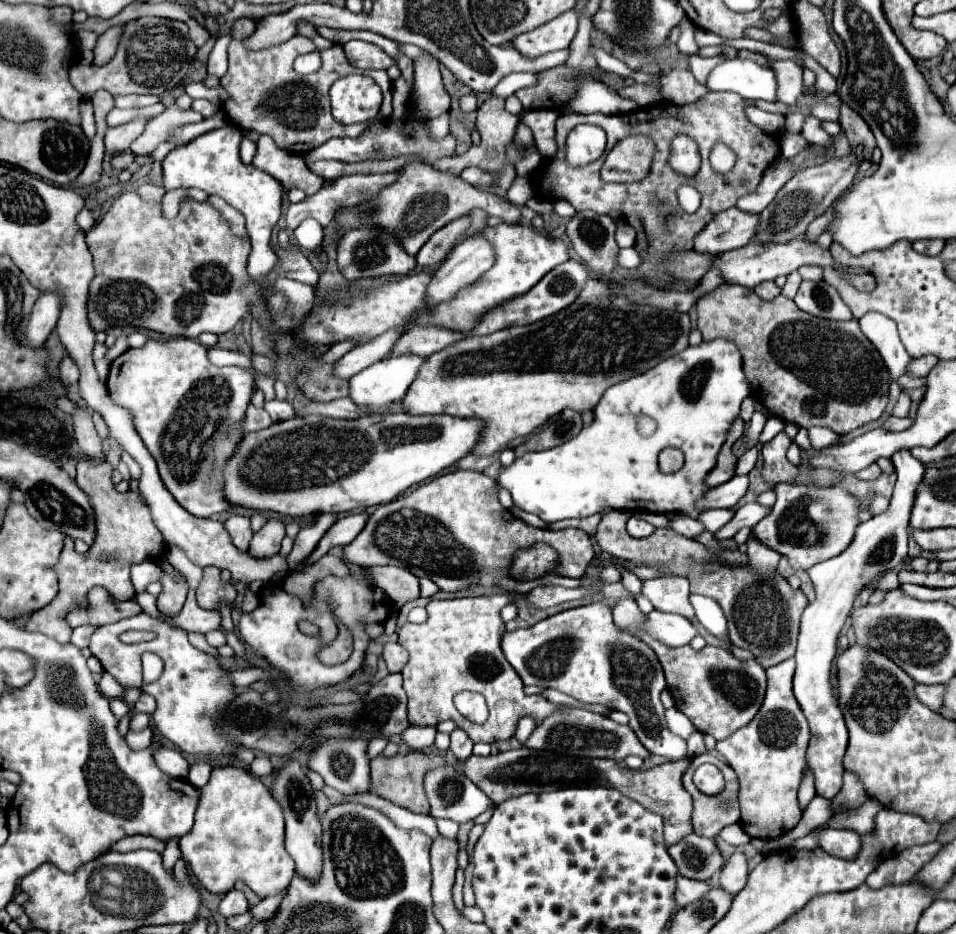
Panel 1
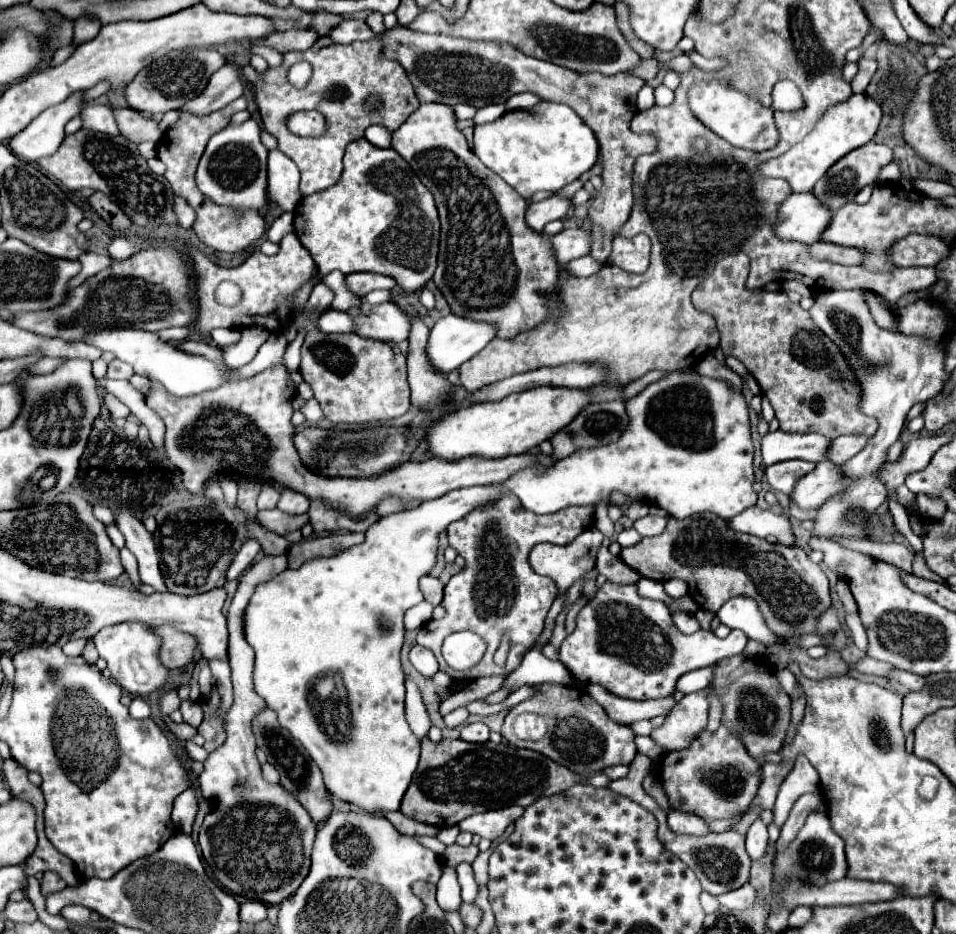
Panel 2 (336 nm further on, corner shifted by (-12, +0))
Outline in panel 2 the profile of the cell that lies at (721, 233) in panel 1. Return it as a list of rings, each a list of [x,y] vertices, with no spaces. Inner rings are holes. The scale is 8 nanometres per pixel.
[[[794,192],[778,212],[778,236],[800,242],[820,242],[822,230],[830,224],[830,208],[826,208],[816,194]]]

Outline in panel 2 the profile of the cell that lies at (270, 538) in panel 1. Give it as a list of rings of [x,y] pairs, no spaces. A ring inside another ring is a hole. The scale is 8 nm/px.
[[[282,490],[280,500],[278,500],[278,508],[288,514],[304,514],[308,512],[308,506],[310,506],[310,498],[294,490]]]

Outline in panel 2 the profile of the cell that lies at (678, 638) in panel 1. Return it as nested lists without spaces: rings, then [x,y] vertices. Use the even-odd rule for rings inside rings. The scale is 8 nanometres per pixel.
[[[746,596],[730,598],[716,614],[722,624],[742,630],[748,638],[764,646],[772,646],[774,642],[778,642],[778,638],[774,638],[774,632],[766,626],[762,612],[752,598]]]

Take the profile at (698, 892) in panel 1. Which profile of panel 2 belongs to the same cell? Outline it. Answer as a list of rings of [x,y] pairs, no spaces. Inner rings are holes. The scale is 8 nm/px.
[[[746,884],[738,890],[732,890],[730,894],[718,896],[718,902],[730,910],[746,910],[756,904],[756,896],[758,896],[758,892],[750,884]]]

